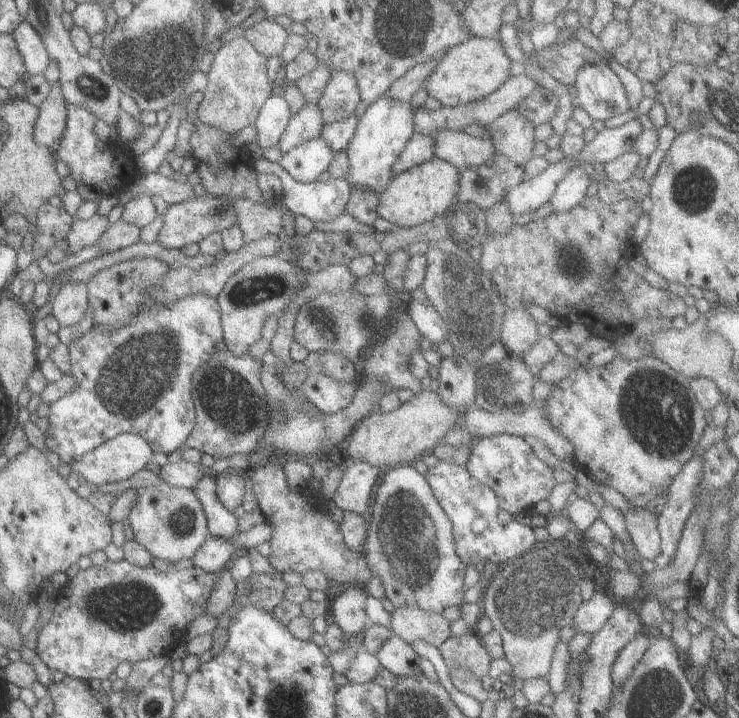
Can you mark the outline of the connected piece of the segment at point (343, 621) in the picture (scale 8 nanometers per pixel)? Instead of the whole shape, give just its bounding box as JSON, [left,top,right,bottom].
[330,586,368,636]

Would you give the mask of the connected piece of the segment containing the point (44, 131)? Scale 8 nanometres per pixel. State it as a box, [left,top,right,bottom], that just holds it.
[32,80,66,152]

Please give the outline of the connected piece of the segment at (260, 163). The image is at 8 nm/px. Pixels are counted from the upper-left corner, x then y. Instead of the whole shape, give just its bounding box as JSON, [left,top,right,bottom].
[250,158,351,223]

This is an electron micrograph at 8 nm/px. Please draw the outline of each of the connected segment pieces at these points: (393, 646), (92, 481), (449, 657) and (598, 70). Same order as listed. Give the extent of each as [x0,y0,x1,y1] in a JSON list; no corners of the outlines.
[[374,635,422,676],[68,433,152,489],[438,630,491,679],[573,62,629,121]]

